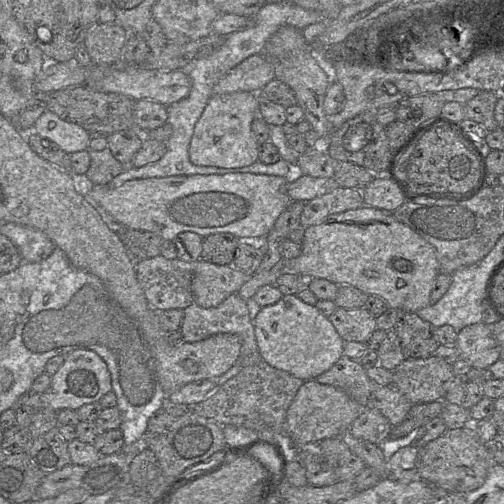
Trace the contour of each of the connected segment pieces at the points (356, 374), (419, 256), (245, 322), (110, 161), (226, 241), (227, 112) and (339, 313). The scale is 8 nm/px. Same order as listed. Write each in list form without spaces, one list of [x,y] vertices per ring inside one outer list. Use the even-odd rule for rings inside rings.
[[[344,355],[330,369],[311,380],[344,391],[362,407],[367,407],[369,396],[374,390],[374,383],[362,365]]]
[[[363,205],[362,207],[357,209],[330,215],[323,222],[305,228],[304,239],[301,244],[302,252],[298,257],[293,259],[282,259],[283,274],[296,274],[302,276],[305,279],[322,278],[337,285],[350,285],[359,289],[366,295],[379,296],[383,300],[385,300],[389,308],[397,308],[404,312],[416,313],[418,310],[430,306],[430,295],[432,292],[432,288],[437,276],[439,275],[439,263],[437,260],[436,252],[434,248],[421,236],[419,236],[405,224],[398,221],[393,216],[392,212],[387,212]]]
[[[238,293],[231,294],[216,307],[203,308],[196,303],[183,309],[184,319],[180,327],[184,342],[193,343],[222,333],[235,334],[242,342],[240,355],[249,355],[258,351],[253,321],[249,316],[247,303]]]
[[[106,147],[101,151],[89,150],[90,166],[85,173],[85,185],[105,186],[126,168]]]
[[[214,233],[203,238],[200,259],[218,265],[232,265],[240,240],[231,233]]]
[[[234,92],[213,95],[197,121],[189,147],[189,160],[197,166],[218,168],[240,168],[258,161],[258,143],[251,130],[254,119],[258,117],[260,98],[253,92]]]
[[[365,307],[337,309],[328,317],[344,342],[364,342],[376,329],[376,317]]]

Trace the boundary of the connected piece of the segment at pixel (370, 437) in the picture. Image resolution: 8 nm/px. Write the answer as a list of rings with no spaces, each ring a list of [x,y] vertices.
[[[364,408],[351,424],[349,431],[355,438],[383,445],[389,438],[391,428],[392,425],[380,411],[374,408]]]

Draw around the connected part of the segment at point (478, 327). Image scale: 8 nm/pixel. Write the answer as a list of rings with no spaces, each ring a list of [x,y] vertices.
[[[482,322],[458,331],[455,346],[460,358],[473,368],[488,368],[500,359],[499,345],[492,334],[491,325]]]

